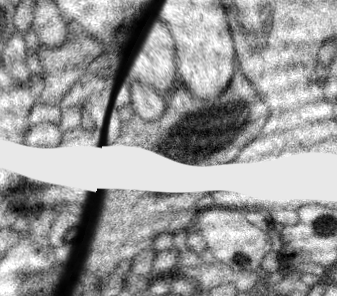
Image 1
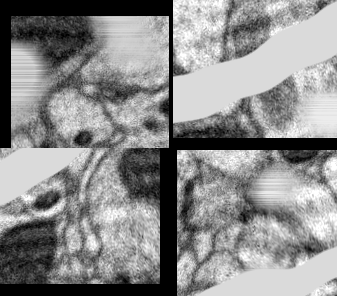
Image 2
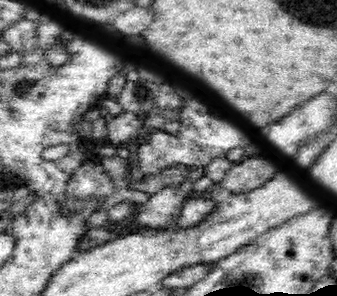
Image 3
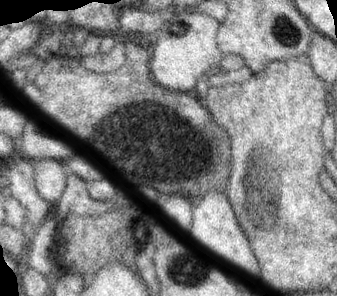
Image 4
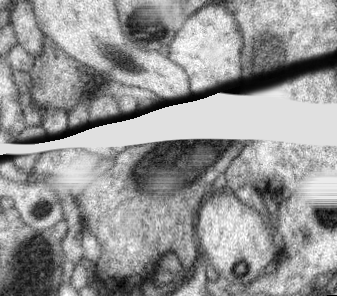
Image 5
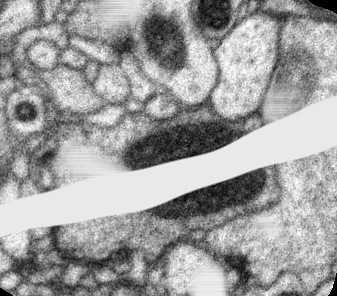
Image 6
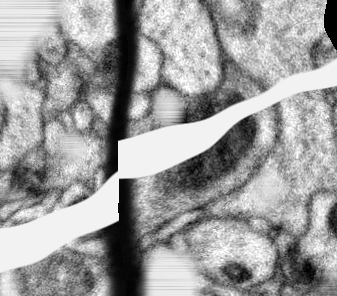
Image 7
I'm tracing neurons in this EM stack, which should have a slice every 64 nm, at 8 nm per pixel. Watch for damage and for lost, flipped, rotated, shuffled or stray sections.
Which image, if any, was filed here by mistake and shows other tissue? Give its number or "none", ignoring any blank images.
3

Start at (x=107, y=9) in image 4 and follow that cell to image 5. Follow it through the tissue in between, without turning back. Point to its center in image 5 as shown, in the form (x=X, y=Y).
(x=191, y=294)

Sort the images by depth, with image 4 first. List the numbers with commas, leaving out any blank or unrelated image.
4, 2, 5, 6, 1, 7

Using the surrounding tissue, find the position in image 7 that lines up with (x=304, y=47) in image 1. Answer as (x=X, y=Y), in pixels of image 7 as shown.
(x=297, y=46)

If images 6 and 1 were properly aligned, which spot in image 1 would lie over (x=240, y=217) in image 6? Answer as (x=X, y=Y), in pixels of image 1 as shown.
(x=238, y=148)

